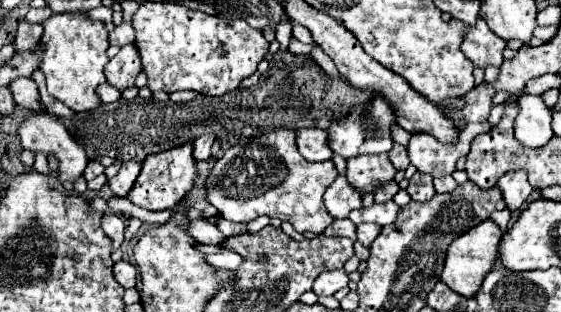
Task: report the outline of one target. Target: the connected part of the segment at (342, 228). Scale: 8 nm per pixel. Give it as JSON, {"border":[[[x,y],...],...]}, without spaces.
{"border":[[[334,219],[330,227],[324,231],[326,235],[340,235],[340,237],[350,237],[356,241],[356,225],[350,219]]]}

